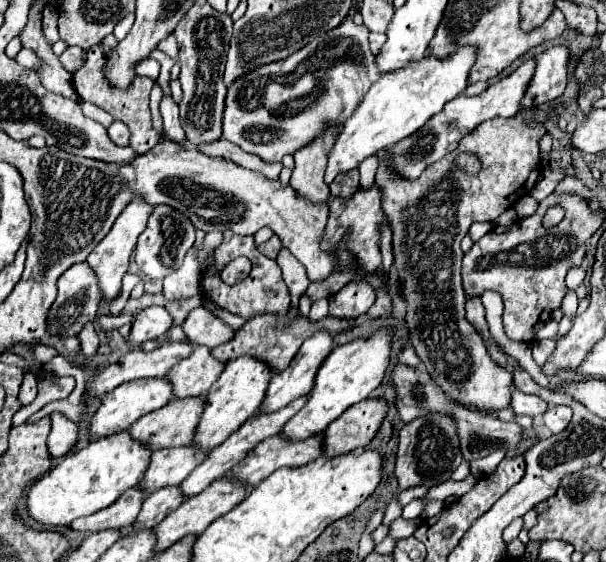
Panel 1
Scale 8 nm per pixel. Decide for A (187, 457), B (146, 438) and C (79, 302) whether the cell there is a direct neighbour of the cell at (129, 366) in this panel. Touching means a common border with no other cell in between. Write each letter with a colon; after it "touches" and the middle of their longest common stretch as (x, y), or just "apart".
A: apart
B: apart
C: apart

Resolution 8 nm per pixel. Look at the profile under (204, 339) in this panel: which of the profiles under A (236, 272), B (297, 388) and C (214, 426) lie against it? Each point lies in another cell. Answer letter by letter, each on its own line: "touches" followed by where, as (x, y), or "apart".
A: apart
B: apart
C: apart

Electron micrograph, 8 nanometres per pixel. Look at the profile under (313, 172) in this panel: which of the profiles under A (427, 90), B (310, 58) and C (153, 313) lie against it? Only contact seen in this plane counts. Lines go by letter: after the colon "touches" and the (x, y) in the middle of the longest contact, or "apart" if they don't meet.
A: touches (326, 157)
B: touches (317, 136)
C: apart

